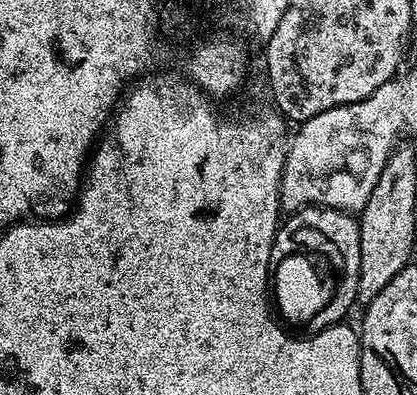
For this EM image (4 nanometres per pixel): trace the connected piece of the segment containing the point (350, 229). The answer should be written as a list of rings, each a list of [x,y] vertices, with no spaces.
[[[306,207],[296,215],[280,222],[277,234],[271,247],[271,262],[283,261],[293,254],[297,247],[310,247],[322,244],[327,251],[332,251],[339,259],[343,259],[343,275],[339,280],[339,292],[332,307],[326,310],[322,321],[324,326],[336,325],[346,320],[345,312],[357,301],[357,284],[359,283],[359,221],[356,216],[338,209]]]

